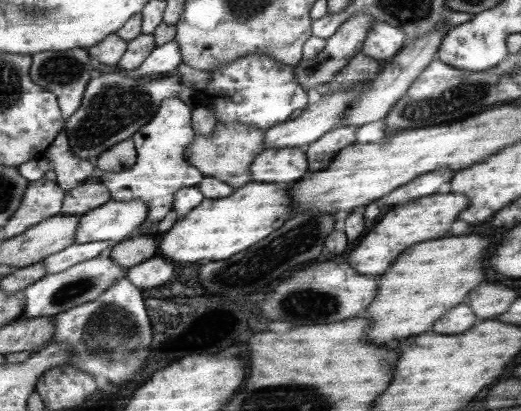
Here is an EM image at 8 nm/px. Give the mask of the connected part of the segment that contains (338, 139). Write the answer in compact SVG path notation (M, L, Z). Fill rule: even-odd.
M340 126L322 135L314 144L305 147L308 160L312 160L312 172L318 172L322 166L340 154L344 147L356 143L360 126Z

